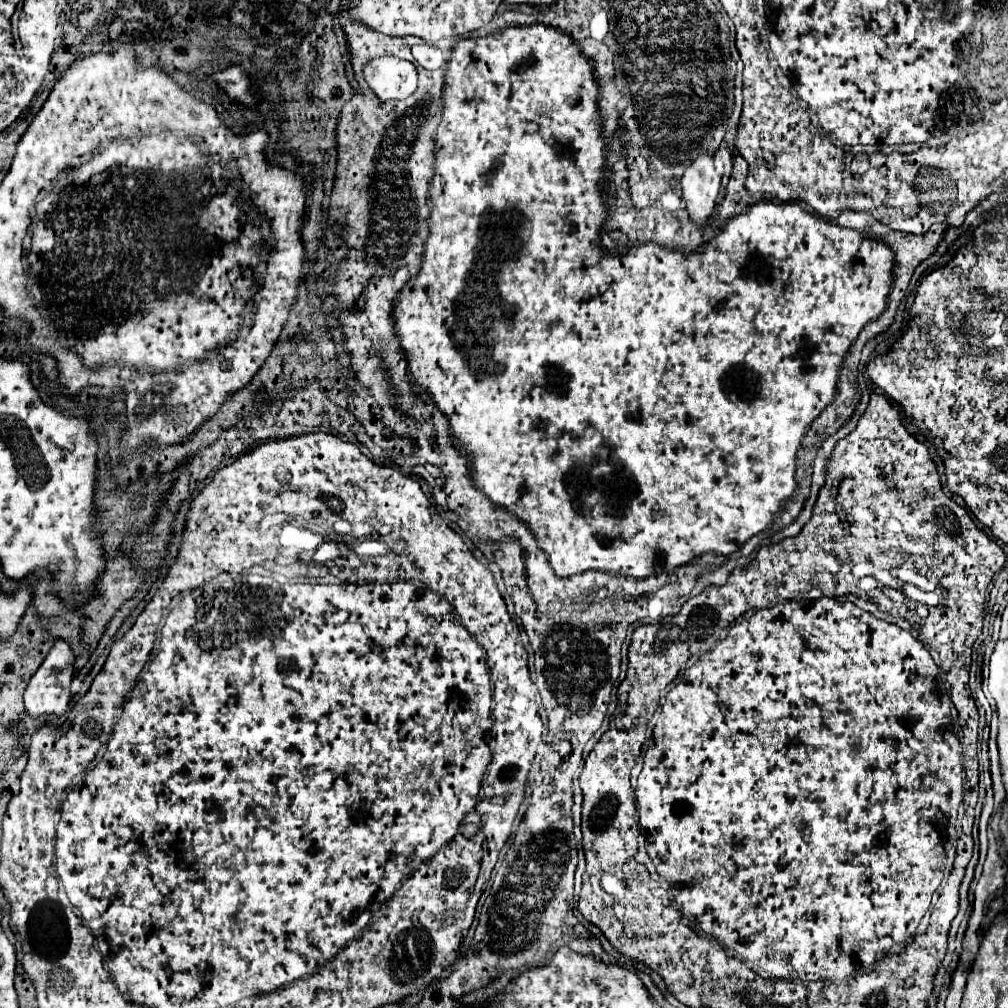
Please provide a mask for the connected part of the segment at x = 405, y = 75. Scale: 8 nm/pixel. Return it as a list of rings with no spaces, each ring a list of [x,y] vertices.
[[[377,57],[367,62],[365,78],[381,100],[407,98],[418,86],[414,64],[398,57]]]

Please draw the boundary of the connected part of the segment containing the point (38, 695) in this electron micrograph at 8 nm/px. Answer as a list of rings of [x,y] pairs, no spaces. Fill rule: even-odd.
[[[57,640],[53,644],[53,648],[49,650],[47,658],[43,660],[43,664],[33,674],[33,678],[25,690],[25,710],[31,716],[39,716],[45,712],[61,716],[67,710],[67,706],[71,702],[71,680],[75,674],[73,664],[75,664],[73,648],[69,648],[69,644],[65,644],[65,640]]]

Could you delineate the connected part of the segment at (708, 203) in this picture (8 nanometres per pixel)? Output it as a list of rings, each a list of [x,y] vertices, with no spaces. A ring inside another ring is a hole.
[[[701,154],[683,174],[681,186],[689,218],[697,228],[705,228],[721,190],[721,176],[713,166],[713,156]]]

